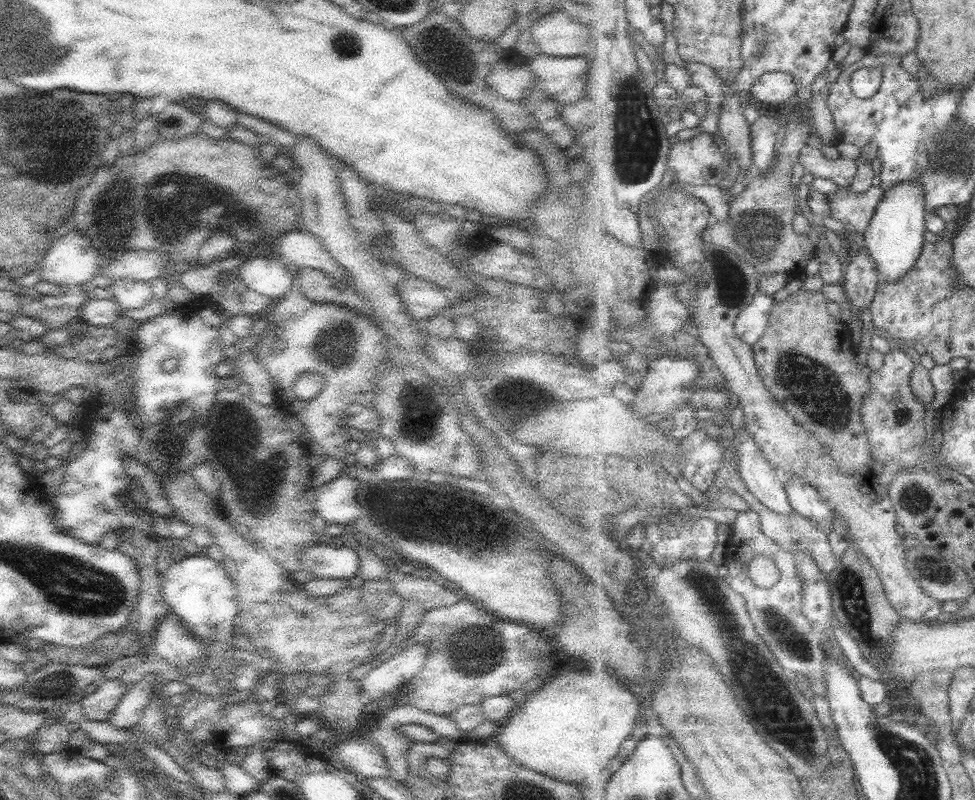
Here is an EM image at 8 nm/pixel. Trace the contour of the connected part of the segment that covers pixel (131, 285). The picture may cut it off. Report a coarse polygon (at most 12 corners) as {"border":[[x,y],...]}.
{"border":[[126,278],[111,284],[124,312],[153,300],[152,286]]}

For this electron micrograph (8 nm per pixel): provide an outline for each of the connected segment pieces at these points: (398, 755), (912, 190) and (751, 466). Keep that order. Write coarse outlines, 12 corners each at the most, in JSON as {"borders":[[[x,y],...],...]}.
{"borders":[[[416,706],[388,710],[371,728],[392,778],[406,782],[408,752],[408,724],[434,726],[436,716]],[[922,181],[886,192],[864,234],[891,284],[927,244]],[[744,435],[737,462],[748,490],[790,515],[785,479],[760,444]]]}

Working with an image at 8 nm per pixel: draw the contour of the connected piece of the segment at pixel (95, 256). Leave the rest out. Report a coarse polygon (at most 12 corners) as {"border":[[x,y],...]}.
{"border":[[70,229],[39,265],[41,280],[89,287],[103,259]]}

